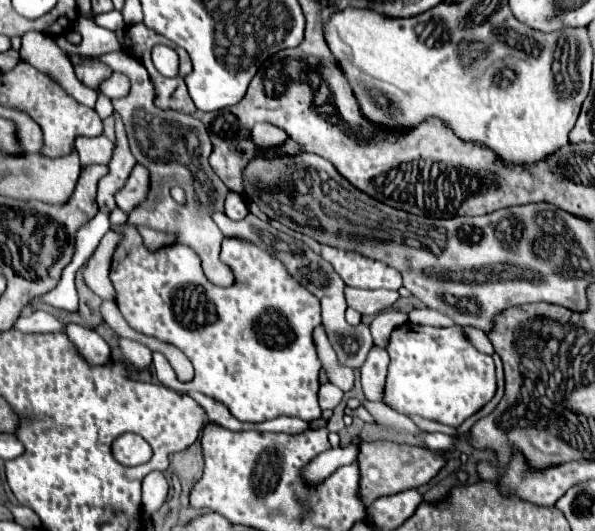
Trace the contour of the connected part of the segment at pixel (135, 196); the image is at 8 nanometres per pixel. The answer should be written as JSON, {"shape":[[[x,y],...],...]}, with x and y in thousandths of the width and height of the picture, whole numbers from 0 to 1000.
{"shape":[[[229,309],[213,337],[210,350],[193,365],[193,380],[213,403],[247,369],[250,360],[250,322]]]}

